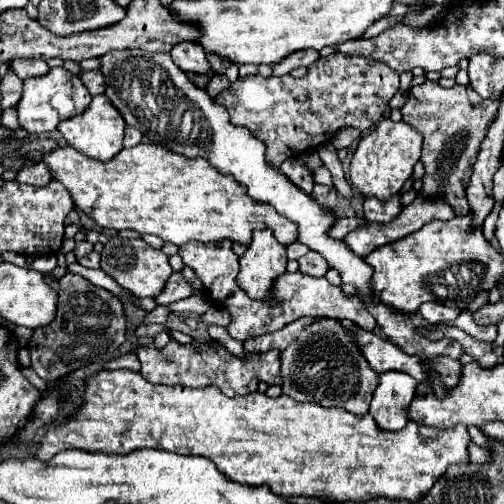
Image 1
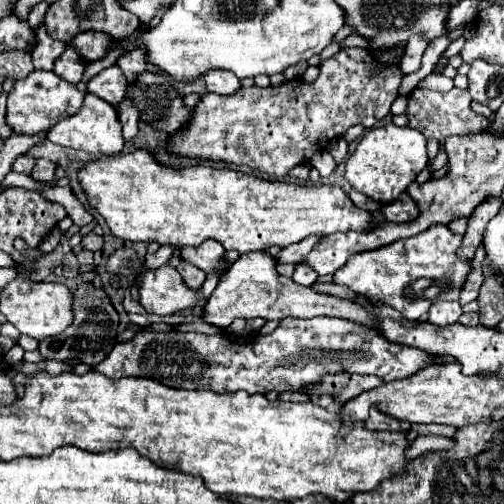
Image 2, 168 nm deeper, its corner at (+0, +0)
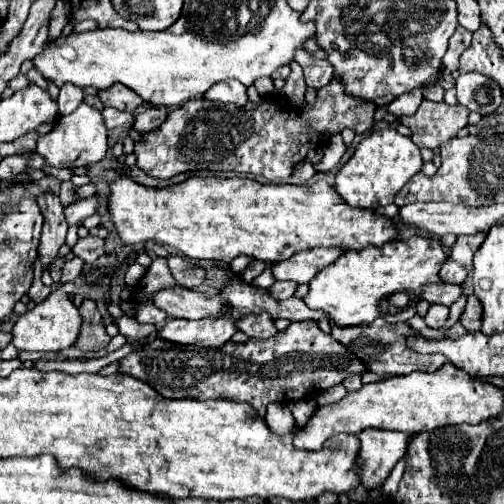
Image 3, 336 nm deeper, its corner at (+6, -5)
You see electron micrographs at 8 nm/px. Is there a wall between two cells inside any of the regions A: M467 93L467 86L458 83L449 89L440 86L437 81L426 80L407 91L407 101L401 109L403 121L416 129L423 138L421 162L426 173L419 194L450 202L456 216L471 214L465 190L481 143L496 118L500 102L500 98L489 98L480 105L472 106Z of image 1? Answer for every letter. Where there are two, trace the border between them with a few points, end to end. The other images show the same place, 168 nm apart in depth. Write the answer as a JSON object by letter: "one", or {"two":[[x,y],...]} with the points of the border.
{"A":"one"}

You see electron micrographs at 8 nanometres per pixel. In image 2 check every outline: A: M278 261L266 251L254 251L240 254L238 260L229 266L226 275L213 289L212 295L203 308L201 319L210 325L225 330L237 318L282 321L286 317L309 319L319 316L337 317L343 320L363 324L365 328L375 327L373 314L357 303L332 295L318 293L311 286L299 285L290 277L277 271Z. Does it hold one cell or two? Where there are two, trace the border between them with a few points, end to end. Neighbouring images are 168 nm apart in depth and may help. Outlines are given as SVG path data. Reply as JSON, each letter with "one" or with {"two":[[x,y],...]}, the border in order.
{"A":"one"}

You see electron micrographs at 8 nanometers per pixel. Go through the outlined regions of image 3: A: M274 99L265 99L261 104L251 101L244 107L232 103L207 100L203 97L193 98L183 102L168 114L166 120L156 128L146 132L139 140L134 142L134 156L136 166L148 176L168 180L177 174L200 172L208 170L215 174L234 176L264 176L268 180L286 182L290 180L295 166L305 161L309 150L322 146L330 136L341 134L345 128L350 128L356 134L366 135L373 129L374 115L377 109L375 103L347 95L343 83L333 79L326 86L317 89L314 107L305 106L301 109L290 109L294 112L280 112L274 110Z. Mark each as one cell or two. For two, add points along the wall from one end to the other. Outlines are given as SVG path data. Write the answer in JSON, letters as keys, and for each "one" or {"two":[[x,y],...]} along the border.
{"A":"one"}

